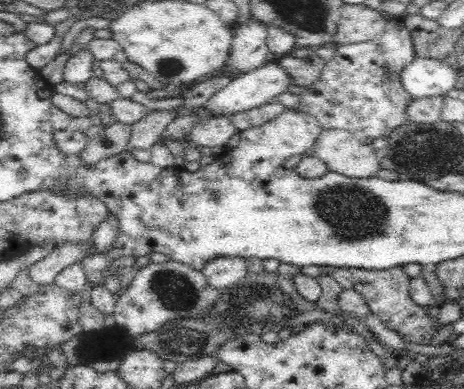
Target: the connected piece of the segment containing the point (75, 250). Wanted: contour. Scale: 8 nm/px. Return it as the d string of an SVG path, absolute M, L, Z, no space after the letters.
M65 244L56 246L45 258L30 264L26 274L31 282L38 287L53 283L55 275L73 262L81 262L86 255L94 254L94 246L80 246L80 244Z

